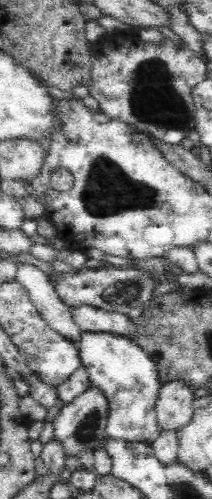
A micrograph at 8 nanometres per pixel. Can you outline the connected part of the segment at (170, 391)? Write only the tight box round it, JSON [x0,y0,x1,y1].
[154,380,195,429]

